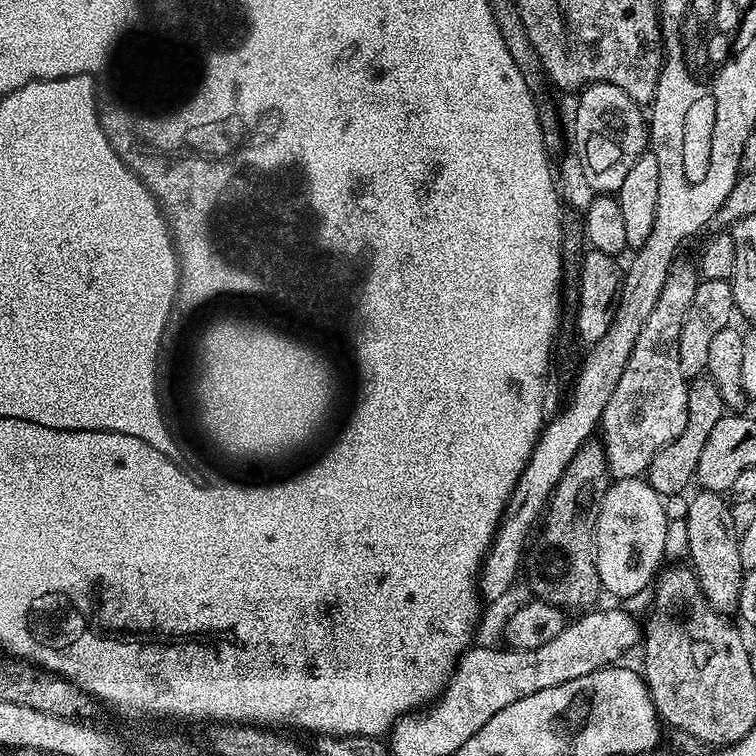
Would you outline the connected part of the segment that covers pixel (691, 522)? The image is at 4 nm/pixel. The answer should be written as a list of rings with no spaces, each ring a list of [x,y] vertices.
[[[703,490],[697,493],[696,497],[693,495],[689,499],[689,512],[684,518],[689,543],[686,556],[688,560],[692,559],[691,567],[700,581],[708,605],[715,612],[732,614],[740,607],[740,591],[745,574],[739,558],[738,525],[732,521],[729,501],[721,493]]]

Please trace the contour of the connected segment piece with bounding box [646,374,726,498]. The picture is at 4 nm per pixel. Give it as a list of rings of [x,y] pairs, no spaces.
[[[701,374],[695,377],[688,386],[686,428],[682,430],[682,434],[678,434],[678,438],[674,438],[674,442],[670,442],[665,448],[658,450],[658,454],[654,454],[654,458],[648,463],[647,482],[660,497],[683,493],[687,489],[687,484],[693,483],[702,448],[706,446],[706,440],[710,436],[711,430],[724,415],[726,415],[726,405],[711,376]]]

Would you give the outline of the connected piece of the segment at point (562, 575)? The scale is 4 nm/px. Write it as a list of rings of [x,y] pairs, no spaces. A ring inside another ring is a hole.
[[[600,442],[583,444],[570,458],[570,466],[562,474],[552,499],[542,516],[544,533],[531,541],[522,572],[528,575],[528,588],[535,599],[565,610],[584,610],[602,596],[596,565],[596,519],[600,497],[608,489],[608,459]],[[536,540],[536,541],[535,541]],[[588,604],[588,605],[587,605]]]

